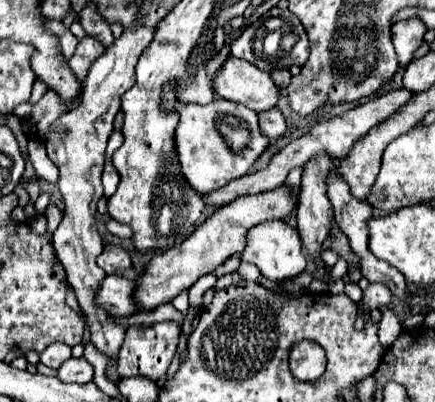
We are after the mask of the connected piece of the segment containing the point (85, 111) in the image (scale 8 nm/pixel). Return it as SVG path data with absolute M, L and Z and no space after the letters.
M133 26L127 28L121 38L117 38L101 58L93 62L89 68L83 96L77 104L77 108L69 110L51 126L49 140L45 144L47 156L57 164L59 168L59 190L65 200L65 216L59 224L59 228L53 232L53 248L57 252L59 262L67 270L67 282L77 294L79 306L83 308L89 326L91 326L91 342L107 356L113 358L113 364L107 368L107 374L115 380L119 380L115 362L117 352L123 342L125 328L107 322L107 312L99 310L93 302L93 290L95 286L107 276L97 266L97 256L103 250L101 236L97 232L95 214L97 214L97 202L103 196L101 186L101 172L105 162L105 148L107 140L113 132L113 120L117 112L121 110L121 96L135 84L135 64L141 56L141 52L153 42L155 28L151 26Z

